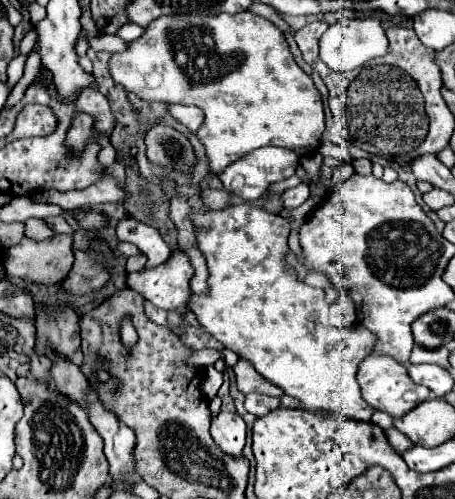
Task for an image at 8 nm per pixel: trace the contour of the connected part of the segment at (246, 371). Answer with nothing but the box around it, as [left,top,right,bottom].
[234,359,284,397]

